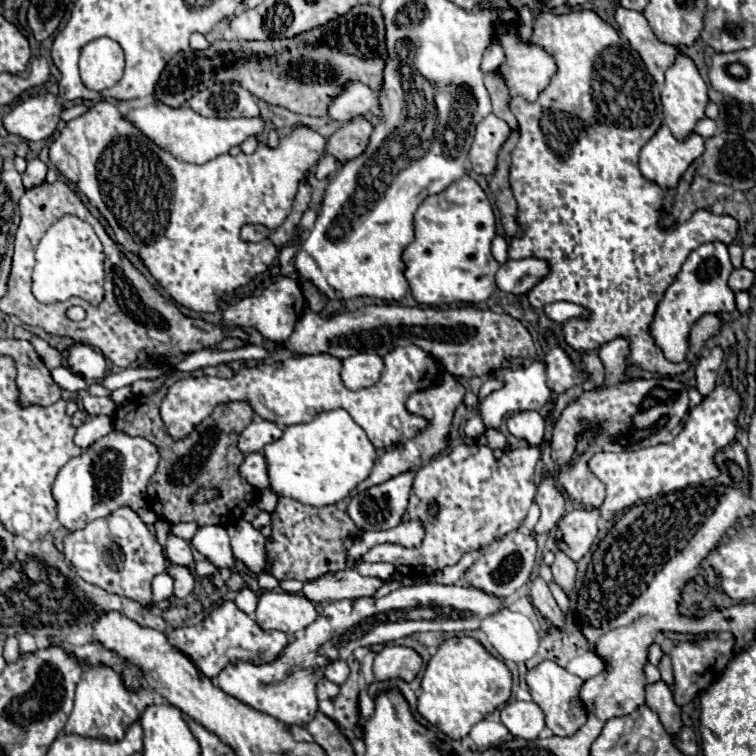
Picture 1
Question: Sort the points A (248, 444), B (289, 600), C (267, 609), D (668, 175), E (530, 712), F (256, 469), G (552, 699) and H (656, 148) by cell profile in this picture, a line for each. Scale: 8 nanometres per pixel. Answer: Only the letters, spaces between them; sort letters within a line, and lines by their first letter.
A
B C
D H
E
F
G

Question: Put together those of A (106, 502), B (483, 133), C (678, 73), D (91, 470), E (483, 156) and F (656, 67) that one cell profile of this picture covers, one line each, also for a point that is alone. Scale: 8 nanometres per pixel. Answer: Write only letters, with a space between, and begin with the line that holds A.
A D
B E
C
F

